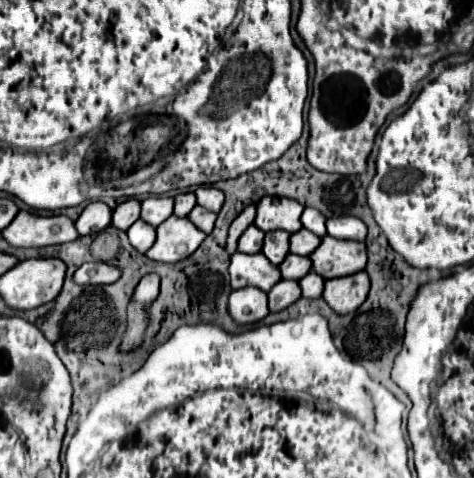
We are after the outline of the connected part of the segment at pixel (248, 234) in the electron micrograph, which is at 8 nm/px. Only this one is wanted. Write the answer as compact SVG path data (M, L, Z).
M250 224L238 240L238 252L258 254L262 250L262 240L264 240L264 232L260 228L256 228L254 224Z

